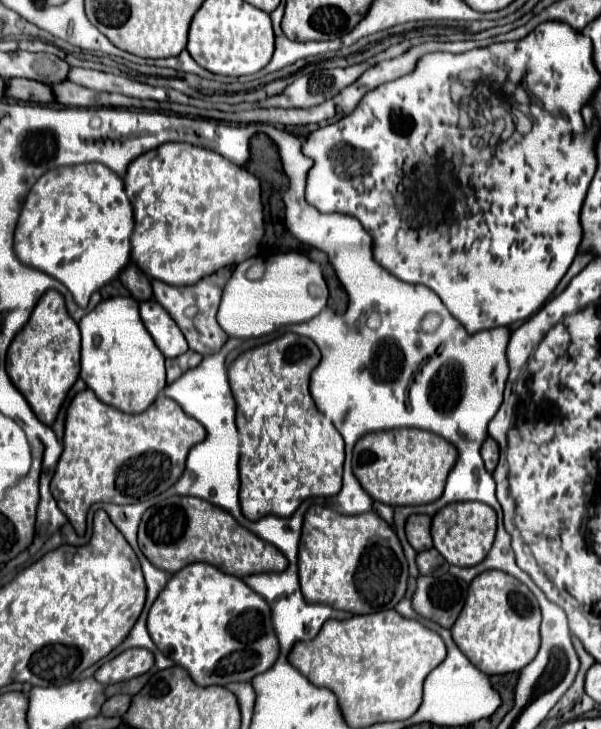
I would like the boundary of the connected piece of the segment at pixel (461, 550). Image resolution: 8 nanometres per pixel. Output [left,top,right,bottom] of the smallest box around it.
[431,501,497,567]

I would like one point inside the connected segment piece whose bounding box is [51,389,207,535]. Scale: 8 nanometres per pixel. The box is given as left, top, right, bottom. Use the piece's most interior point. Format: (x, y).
(110, 457)

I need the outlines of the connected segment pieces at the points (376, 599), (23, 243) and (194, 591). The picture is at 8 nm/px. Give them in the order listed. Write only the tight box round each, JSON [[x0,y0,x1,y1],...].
[[299,505,409,615],[15,163,133,309],[147,563,279,687]]

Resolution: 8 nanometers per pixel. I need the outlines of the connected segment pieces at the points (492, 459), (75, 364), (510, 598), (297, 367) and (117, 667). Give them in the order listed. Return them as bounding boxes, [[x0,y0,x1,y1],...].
[[481,437,499,473],[7,291,81,425],[451,571,541,675],[229,333,345,521],[95,649,155,685]]

